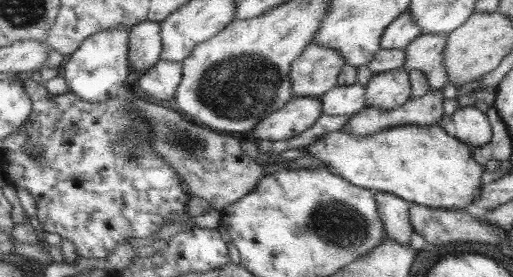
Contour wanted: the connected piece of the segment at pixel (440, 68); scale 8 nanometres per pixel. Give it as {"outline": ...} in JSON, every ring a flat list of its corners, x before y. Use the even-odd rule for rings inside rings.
{"outline":[[421,34,405,49,406,61,403,69,420,70,430,84,430,91,441,91,449,83,444,65,447,34]]}

